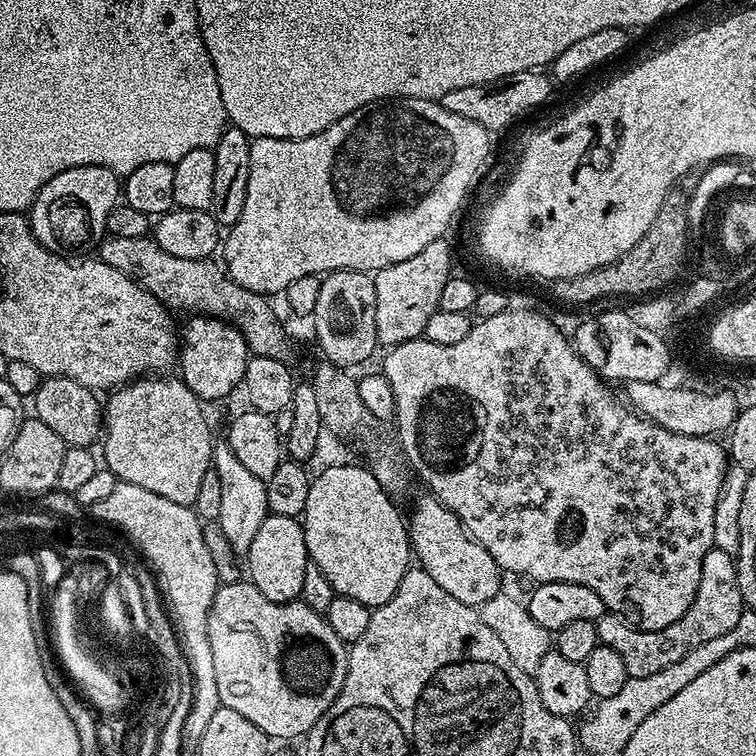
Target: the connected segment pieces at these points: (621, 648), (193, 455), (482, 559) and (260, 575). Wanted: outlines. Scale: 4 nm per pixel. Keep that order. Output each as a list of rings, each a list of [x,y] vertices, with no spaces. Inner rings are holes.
[[[713,546],[702,558],[702,578],[698,582],[698,594],[694,594],[694,602],[690,602],[690,610],[678,618],[678,622],[670,622],[662,630],[647,632],[628,623],[622,616],[605,611],[604,617],[596,621],[600,643],[610,646],[622,658],[631,678],[646,678],[646,674],[658,674],[658,670],[666,670],[666,666],[678,662],[682,654],[690,654],[694,646],[702,646],[702,642],[710,642],[729,630],[738,626],[738,618],[746,610],[742,590],[738,586],[735,555]]]
[[[160,374],[155,378],[137,378],[113,391],[112,396],[102,408],[102,444],[104,440],[104,460],[107,471],[116,475],[117,481],[133,484],[134,486],[142,486],[146,490],[154,490],[154,494],[158,494],[162,498],[170,498],[170,502],[175,504],[183,504],[185,506],[195,505],[198,498],[198,486],[202,484],[202,474],[206,474],[212,468],[212,450],[214,447],[214,439],[212,440],[212,432],[208,429],[208,420],[204,417],[202,402],[198,399],[190,389],[186,387],[183,380],[173,378],[171,375]]]
[[[423,494],[416,500],[416,509],[407,513],[408,543],[415,563],[423,568],[446,594],[458,598],[458,602],[479,606],[502,591],[502,569],[490,558],[490,554],[464,529],[464,524],[442,502],[431,494]]]
[[[269,514],[262,522],[262,526],[258,526],[258,534],[254,534],[254,542],[250,542],[246,559],[247,579],[265,598],[279,604],[297,599],[310,563],[304,541],[303,523],[295,516]]]

